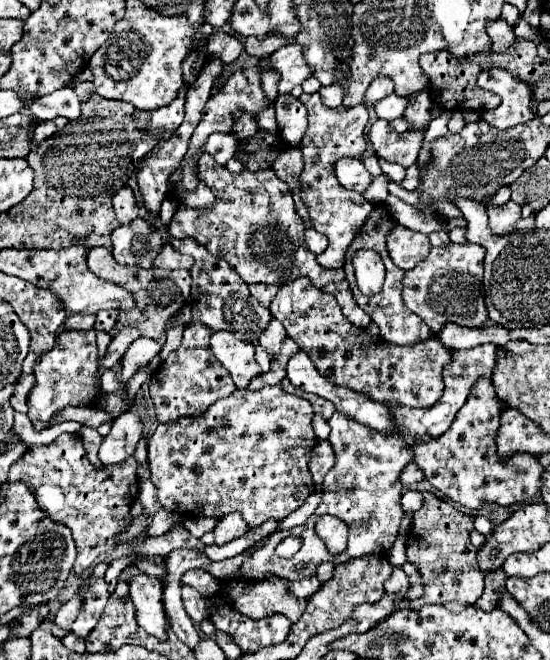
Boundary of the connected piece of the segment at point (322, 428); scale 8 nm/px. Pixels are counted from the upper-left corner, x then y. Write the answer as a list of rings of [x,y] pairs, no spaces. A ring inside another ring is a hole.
[[[321,415],[313,417],[313,429],[315,429],[317,439],[327,439],[329,437],[329,425],[327,425],[327,421]]]

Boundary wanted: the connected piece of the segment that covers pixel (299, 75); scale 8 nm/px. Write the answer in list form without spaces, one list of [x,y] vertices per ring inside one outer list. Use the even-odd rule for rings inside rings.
[[[285,45],[273,55],[269,55],[269,61],[273,69],[281,75],[279,93],[283,95],[291,93],[295,85],[301,85],[305,79],[313,75],[313,71],[309,71],[309,65],[305,63],[301,45]]]

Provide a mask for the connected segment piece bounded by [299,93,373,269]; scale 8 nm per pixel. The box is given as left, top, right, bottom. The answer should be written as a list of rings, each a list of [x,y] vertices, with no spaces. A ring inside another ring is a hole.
[[[303,93],[299,101],[307,107],[309,113],[309,125],[301,139],[301,153],[305,161],[305,169],[301,173],[301,201],[309,209],[309,217],[313,221],[313,227],[323,233],[329,239],[329,247],[317,255],[317,263],[325,269],[343,269],[345,265],[345,251],[349,243],[355,237],[355,231],[361,229],[365,219],[369,219],[373,205],[365,201],[361,193],[345,191],[333,171],[333,163],[341,157],[361,157],[365,153],[367,141],[365,141],[365,125],[369,121],[367,107],[361,103],[357,107],[337,107],[331,109],[321,101],[319,93],[307,95]]]

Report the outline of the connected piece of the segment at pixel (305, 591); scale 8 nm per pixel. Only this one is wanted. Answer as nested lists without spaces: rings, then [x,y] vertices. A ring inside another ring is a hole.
[[[309,577],[309,579],[301,579],[301,581],[291,583],[291,591],[293,591],[297,597],[309,597],[309,595],[313,595],[319,587],[321,587],[321,585],[319,585],[317,577]]]

